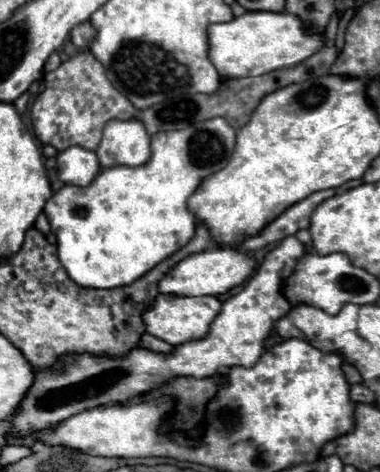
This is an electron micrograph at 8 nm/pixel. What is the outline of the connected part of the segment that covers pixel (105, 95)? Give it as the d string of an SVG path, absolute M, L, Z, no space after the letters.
M81 51L69 61L61 63L55 71L45 73L45 91L37 97L31 109L37 139L43 145L53 145L59 153L73 145L97 151L107 121L131 119L135 115L137 109L111 85L111 81L105 77L103 65L89 51Z

